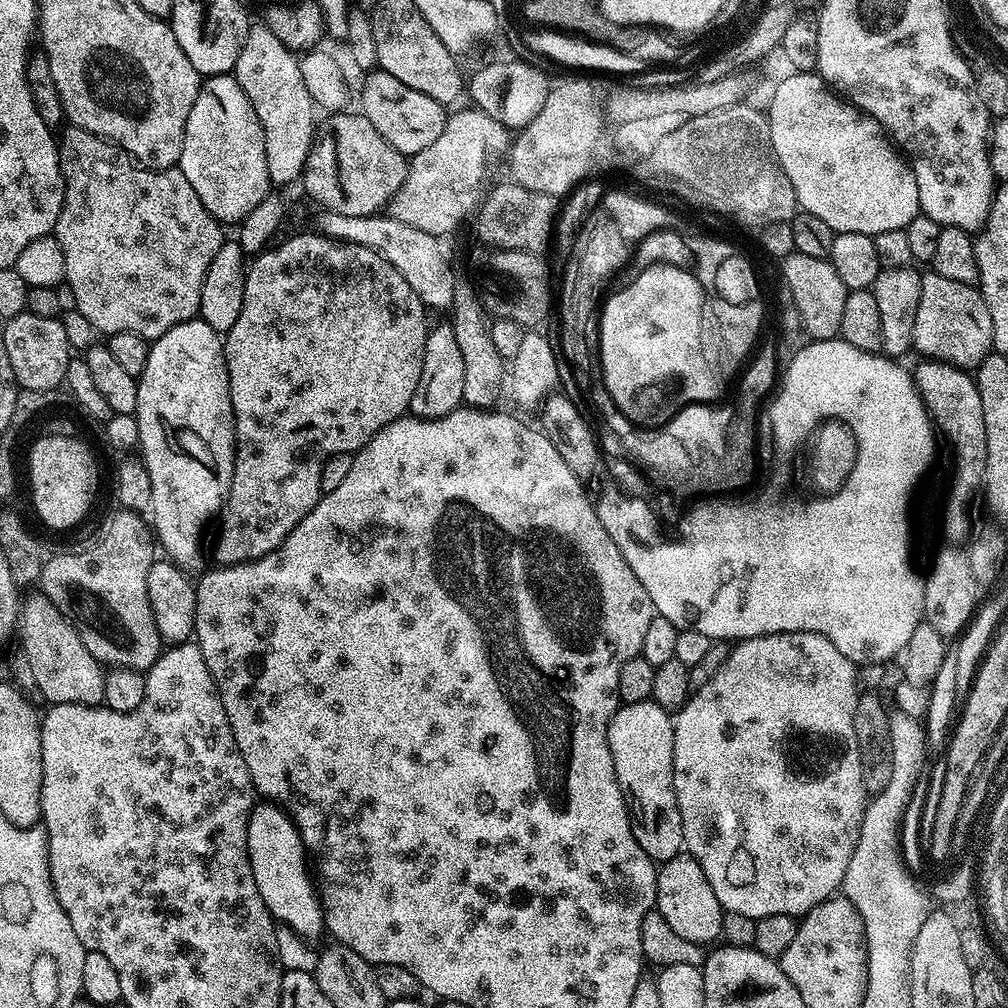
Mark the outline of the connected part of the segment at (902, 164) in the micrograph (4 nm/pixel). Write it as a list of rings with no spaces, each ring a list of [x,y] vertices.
[[[797,71],[785,75],[770,94],[772,101],[766,107],[766,115],[773,152],[794,186],[803,211],[822,218],[835,232],[857,232],[871,237],[882,234],[882,230],[904,229],[915,216],[921,215],[918,182],[909,161],[897,151],[873,116],[867,116],[855,104],[837,95],[818,74]]]

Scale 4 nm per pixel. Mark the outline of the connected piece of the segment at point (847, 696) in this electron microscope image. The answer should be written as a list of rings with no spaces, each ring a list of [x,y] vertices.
[[[779,632],[769,636],[755,636],[741,640],[729,651],[718,674],[714,674],[701,688],[688,697],[688,703],[675,713],[674,734],[674,790],[682,814],[682,834],[687,855],[693,856],[706,874],[706,882],[718,894],[718,902],[725,912],[746,914],[754,921],[770,914],[786,914],[803,917],[814,906],[831,900],[843,885],[844,875],[856,855],[856,843],[860,841],[860,828],[866,822],[864,811],[868,808],[870,793],[864,785],[864,768],[859,756],[858,738],[854,722],[860,706],[861,689],[856,689],[857,665],[834,646],[832,640],[817,632]]]

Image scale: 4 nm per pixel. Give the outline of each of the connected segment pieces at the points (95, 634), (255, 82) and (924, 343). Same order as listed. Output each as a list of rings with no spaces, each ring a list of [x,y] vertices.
[[[121,507],[115,511],[109,514],[104,533],[92,552],[49,555],[40,571],[38,588],[76,625],[86,650],[90,650],[101,665],[144,672],[152,667],[162,651],[146,590],[146,574],[150,574],[154,559],[154,533],[141,513]]]
[[[253,23],[242,42],[242,54],[238,54],[234,75],[246,98],[250,98],[250,106],[254,106],[258,122],[264,127],[269,181],[273,185],[292,184],[295,180],[297,183],[304,175],[304,166],[314,137],[314,105],[302,82],[297,53],[284,45],[278,34],[268,28],[267,23]]]
[[[931,270],[925,271],[922,275],[922,298],[918,298],[918,315],[914,318],[912,348],[920,351],[921,357],[975,370],[993,351],[990,310],[979,287],[953,282]]]

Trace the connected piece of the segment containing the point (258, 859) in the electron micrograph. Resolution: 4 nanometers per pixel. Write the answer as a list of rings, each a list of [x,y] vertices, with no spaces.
[[[257,803],[248,813],[248,857],[250,866],[254,870],[254,882],[258,882],[258,894],[262,894],[262,902],[266,902],[273,920],[292,927],[306,938],[313,938],[312,936],[325,931],[324,912],[320,908],[320,899],[314,889],[314,880],[310,875],[310,864],[306,859],[304,843],[292,817],[275,803]]]

